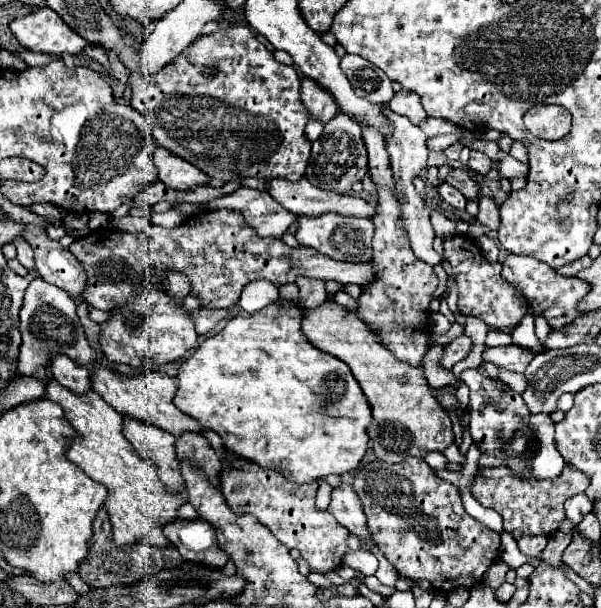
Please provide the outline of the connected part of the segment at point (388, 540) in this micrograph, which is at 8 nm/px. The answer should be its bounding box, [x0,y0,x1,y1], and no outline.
[352,458,500,592]

